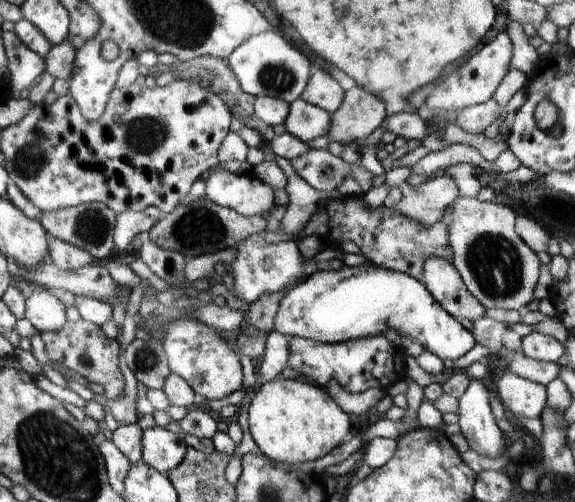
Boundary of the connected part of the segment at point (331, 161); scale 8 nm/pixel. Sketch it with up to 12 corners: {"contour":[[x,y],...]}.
{"contour":[[326,149],[290,162],[317,191],[353,178],[350,165]]}

